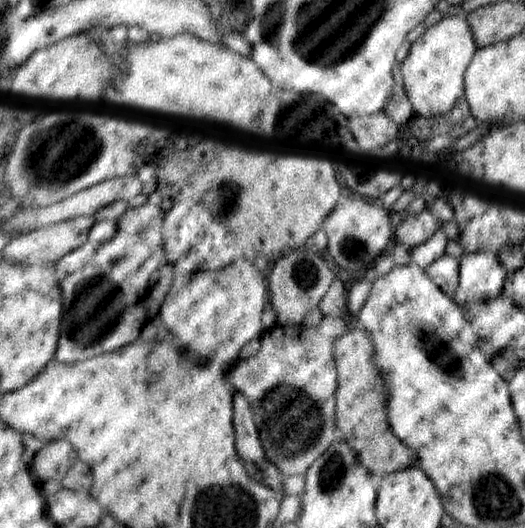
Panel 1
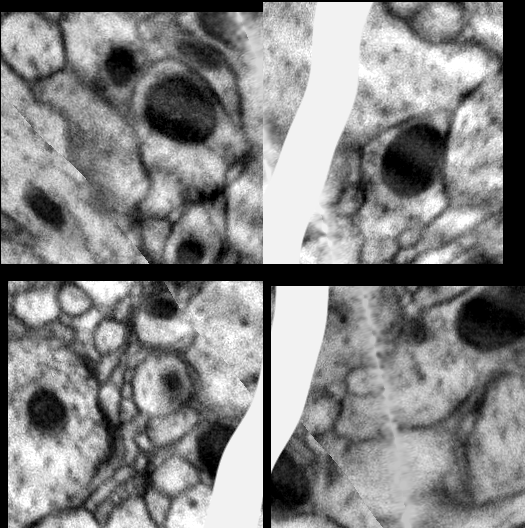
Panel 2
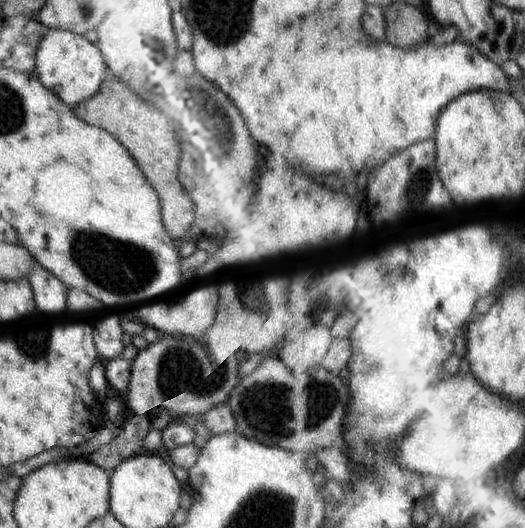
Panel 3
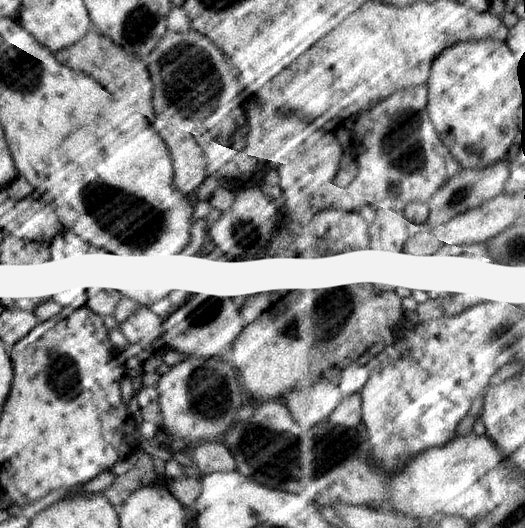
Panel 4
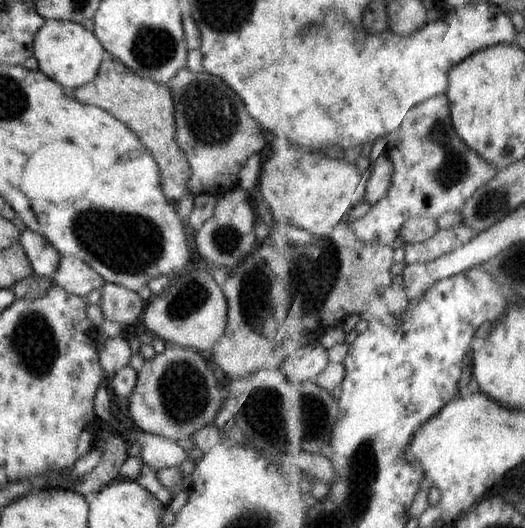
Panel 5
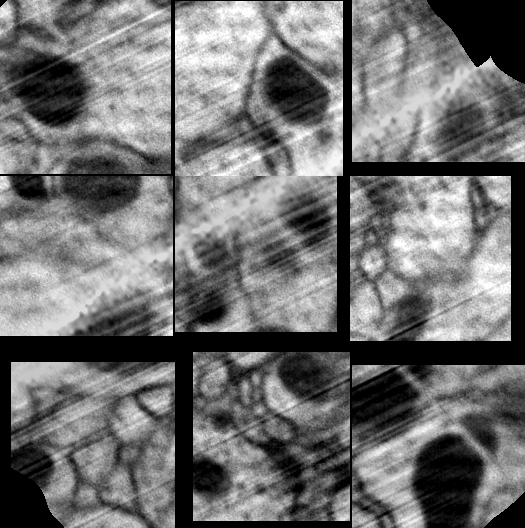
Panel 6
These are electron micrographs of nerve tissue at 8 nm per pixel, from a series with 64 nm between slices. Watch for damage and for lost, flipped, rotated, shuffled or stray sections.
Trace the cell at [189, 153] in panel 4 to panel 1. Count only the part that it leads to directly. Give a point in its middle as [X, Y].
[360, 415]

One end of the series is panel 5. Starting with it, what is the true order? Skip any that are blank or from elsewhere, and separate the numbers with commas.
5, 3, 4, 6, 1, 2

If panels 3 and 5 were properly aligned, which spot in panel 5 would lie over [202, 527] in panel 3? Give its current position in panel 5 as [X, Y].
[195, 525]

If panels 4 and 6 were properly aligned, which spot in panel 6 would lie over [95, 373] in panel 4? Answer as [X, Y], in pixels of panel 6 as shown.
[216, 445]

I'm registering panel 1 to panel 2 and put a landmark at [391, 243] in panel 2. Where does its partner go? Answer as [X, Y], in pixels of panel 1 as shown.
[128, 225]

